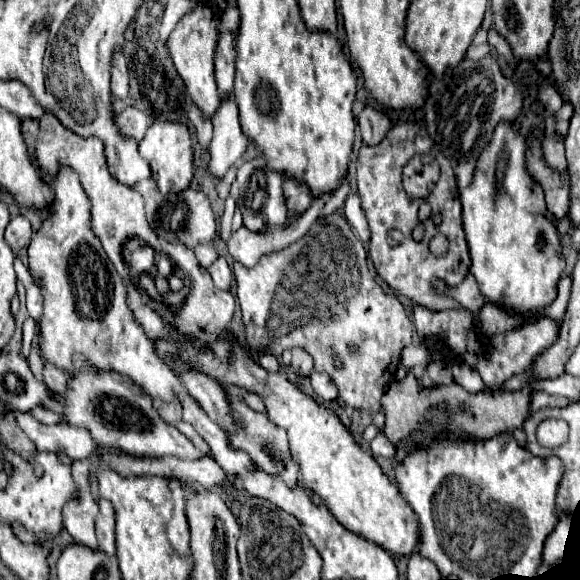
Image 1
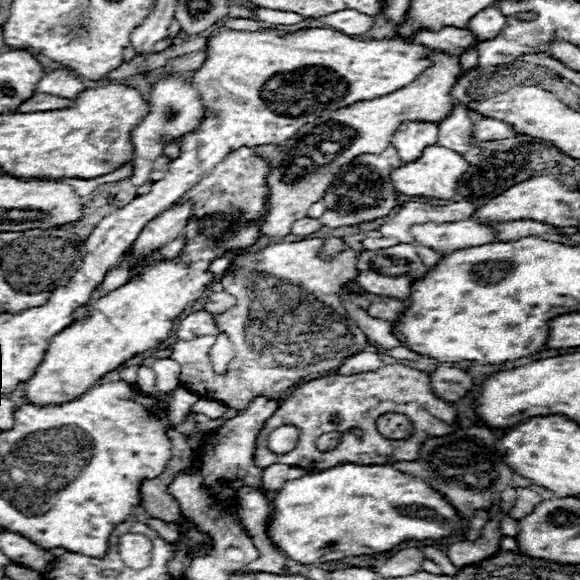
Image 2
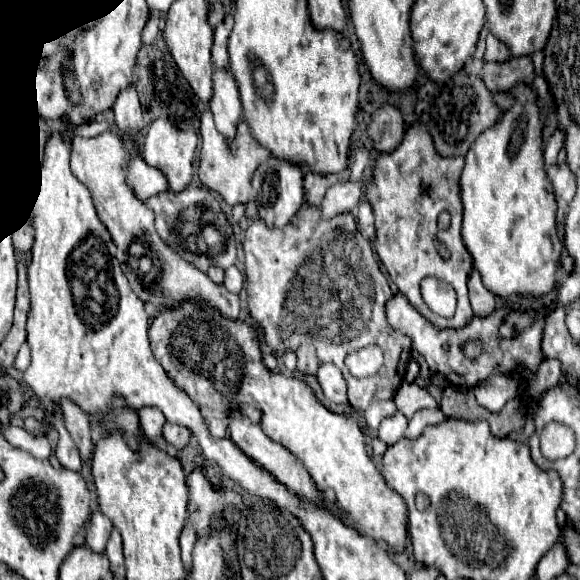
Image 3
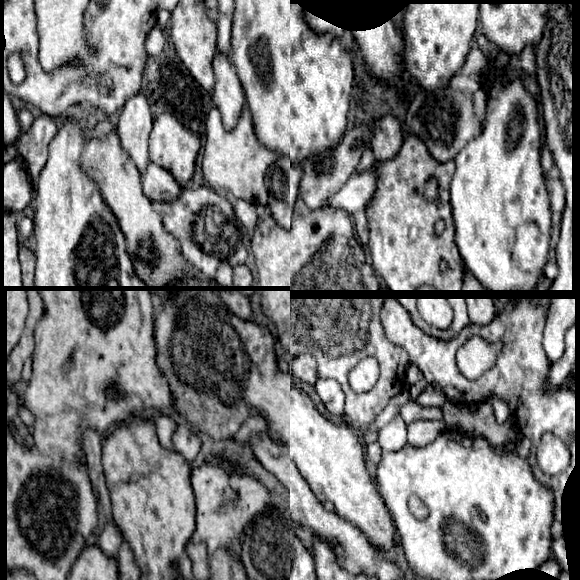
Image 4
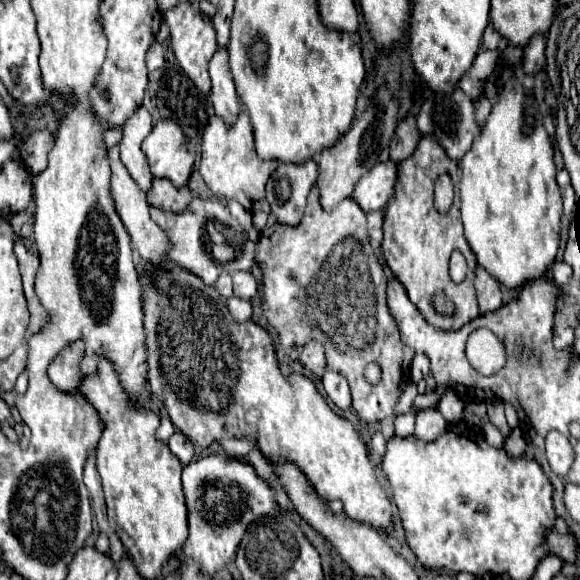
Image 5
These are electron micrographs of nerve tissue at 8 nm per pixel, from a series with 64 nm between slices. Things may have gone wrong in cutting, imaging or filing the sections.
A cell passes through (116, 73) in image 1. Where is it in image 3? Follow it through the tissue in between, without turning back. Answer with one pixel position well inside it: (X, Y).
(129, 115)

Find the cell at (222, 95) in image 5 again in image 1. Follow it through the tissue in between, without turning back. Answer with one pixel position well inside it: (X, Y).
(228, 146)

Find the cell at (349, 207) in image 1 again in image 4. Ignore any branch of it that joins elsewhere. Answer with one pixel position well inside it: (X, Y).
(359, 218)

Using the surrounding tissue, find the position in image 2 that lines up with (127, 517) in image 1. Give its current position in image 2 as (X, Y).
(68, 120)

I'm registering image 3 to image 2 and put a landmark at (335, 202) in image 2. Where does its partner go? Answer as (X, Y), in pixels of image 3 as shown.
(201, 248)

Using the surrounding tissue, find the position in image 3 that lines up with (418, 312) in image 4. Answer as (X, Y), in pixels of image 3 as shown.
(423, 304)

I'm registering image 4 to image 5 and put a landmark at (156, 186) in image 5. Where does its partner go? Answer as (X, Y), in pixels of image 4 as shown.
(159, 181)

